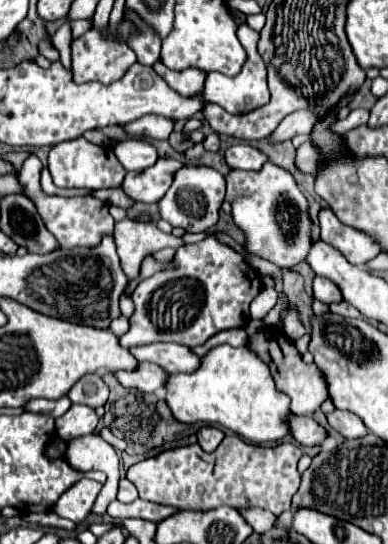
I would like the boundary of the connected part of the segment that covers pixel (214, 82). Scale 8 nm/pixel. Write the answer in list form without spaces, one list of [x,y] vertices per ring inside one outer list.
[[[242,24],[242,26],[238,26],[236,34],[238,34],[240,44],[246,50],[246,62],[242,66],[242,72],[238,72],[236,76],[226,76],[222,72],[210,72],[208,74],[208,88],[206,88],[204,100],[214,102],[214,104],[220,104],[230,114],[244,114],[248,110],[254,110],[258,106],[264,106],[270,100],[270,94],[268,94],[268,86],[266,86],[266,66],[262,62],[260,54],[256,52],[258,32],[252,30],[252,28],[248,28],[246,24]]]

